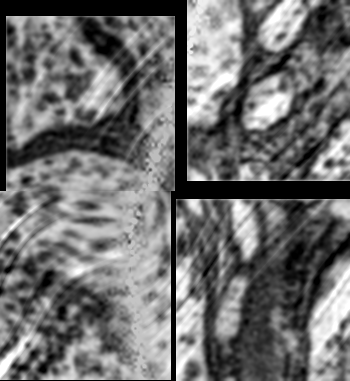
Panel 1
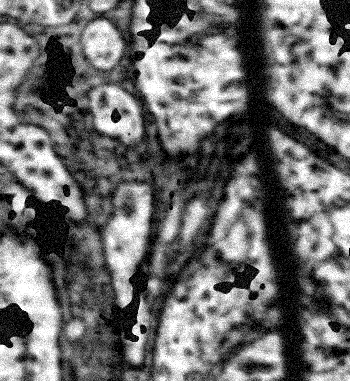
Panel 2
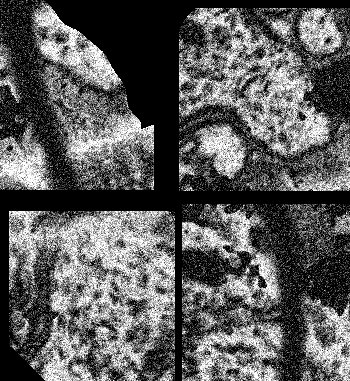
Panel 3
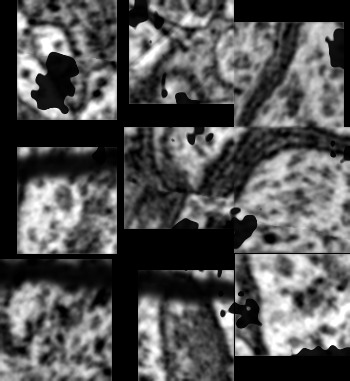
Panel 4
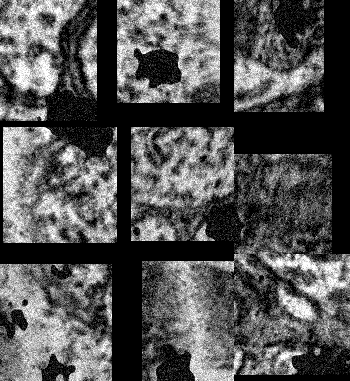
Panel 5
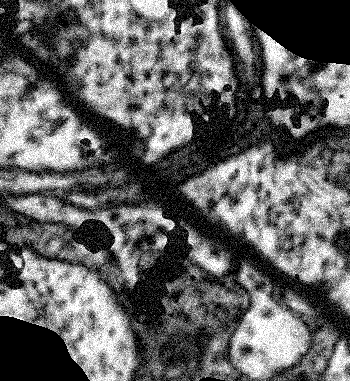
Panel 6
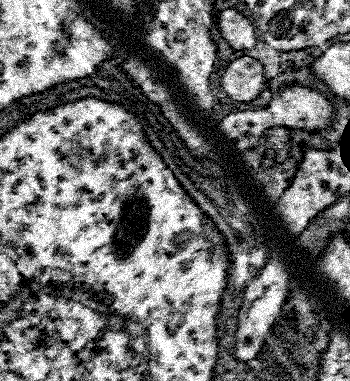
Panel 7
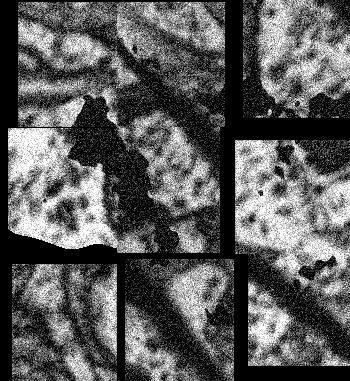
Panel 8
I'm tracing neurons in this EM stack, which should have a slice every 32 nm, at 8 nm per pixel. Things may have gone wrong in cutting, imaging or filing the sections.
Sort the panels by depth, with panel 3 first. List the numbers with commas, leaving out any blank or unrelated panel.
3, 5, 1, 2, 4, 7, 8, 6

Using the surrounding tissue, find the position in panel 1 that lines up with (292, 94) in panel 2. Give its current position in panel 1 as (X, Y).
(25, 121)

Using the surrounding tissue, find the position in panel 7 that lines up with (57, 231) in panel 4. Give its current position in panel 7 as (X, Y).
(177, 356)

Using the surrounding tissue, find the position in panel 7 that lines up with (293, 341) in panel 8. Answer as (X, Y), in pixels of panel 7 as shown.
(36, 297)

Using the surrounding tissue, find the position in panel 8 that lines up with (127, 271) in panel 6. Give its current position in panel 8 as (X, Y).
(86, 379)

